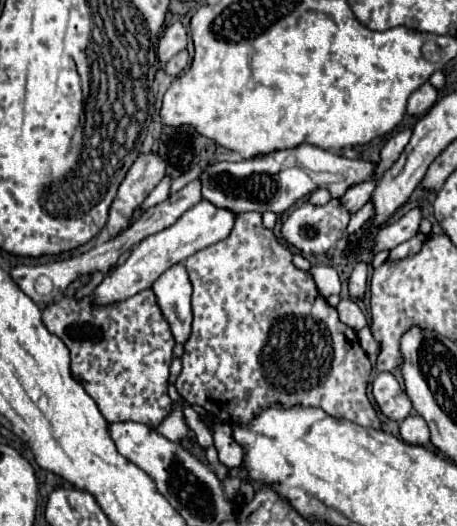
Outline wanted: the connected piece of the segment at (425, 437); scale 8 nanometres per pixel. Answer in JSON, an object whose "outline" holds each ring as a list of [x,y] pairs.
{"outline":[[[409,415],[401,421],[401,439],[411,445],[427,445],[429,443],[429,427],[419,415]]]}

